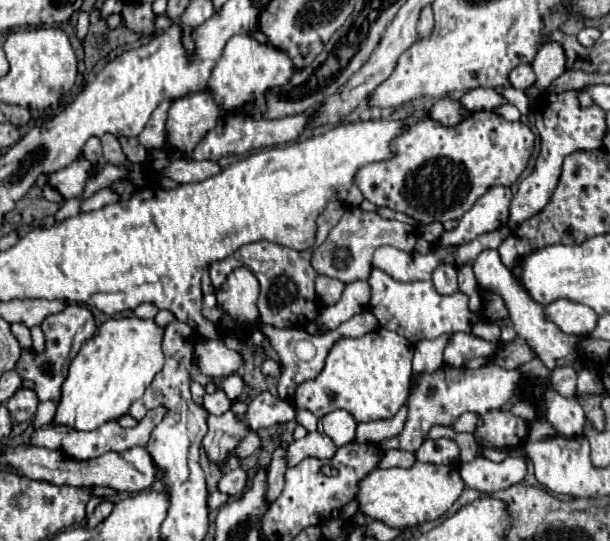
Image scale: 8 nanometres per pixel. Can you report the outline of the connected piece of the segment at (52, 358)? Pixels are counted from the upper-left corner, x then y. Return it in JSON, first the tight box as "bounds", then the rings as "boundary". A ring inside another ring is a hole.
{"bounds":[16,303,94,403],"boundary":[[[66,303],[66,307],[56,313],[56,315],[48,315],[42,321],[42,331],[46,335],[46,347],[42,353],[36,353],[34,349],[22,349],[20,359],[16,363],[16,371],[22,379],[28,379],[34,383],[34,391],[38,395],[40,401],[54,401],[58,403],[60,399],[60,387],[66,379],[66,371],[68,371],[68,355],[72,351],[74,339],[76,335],[84,329],[86,321],[94,321],[90,309],[86,309],[84,305],[76,305],[76,303]]]}

